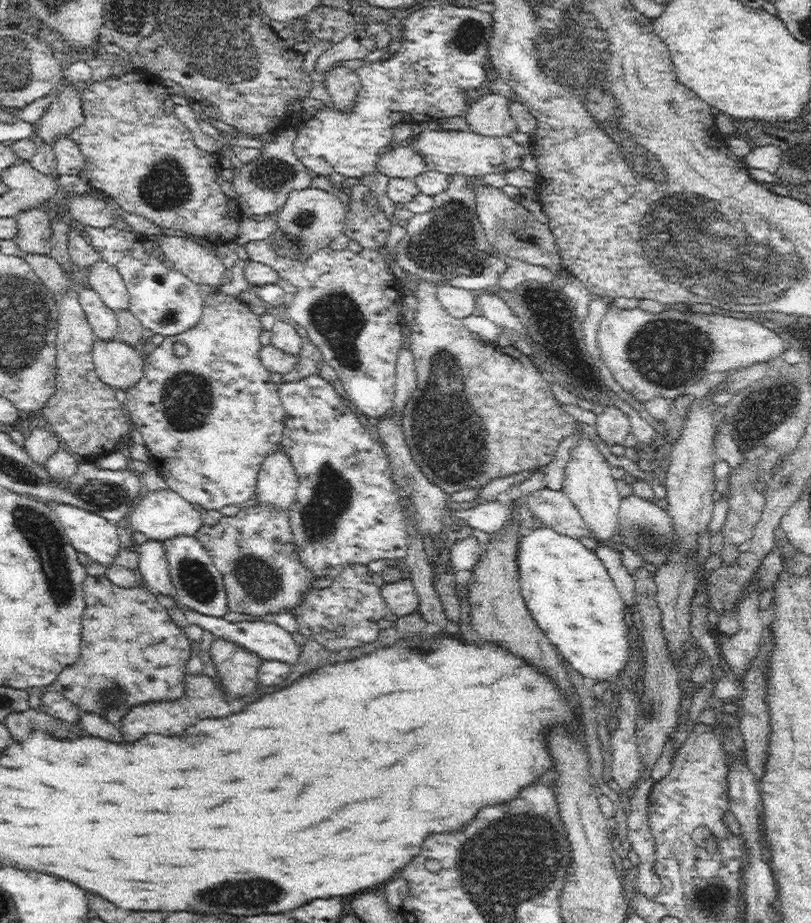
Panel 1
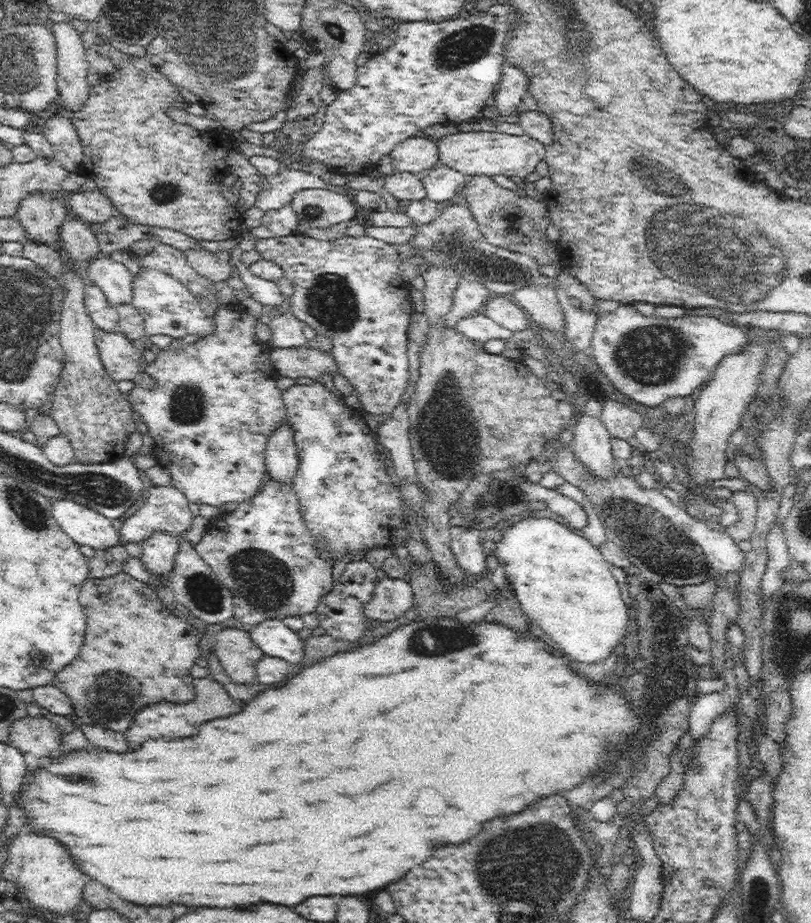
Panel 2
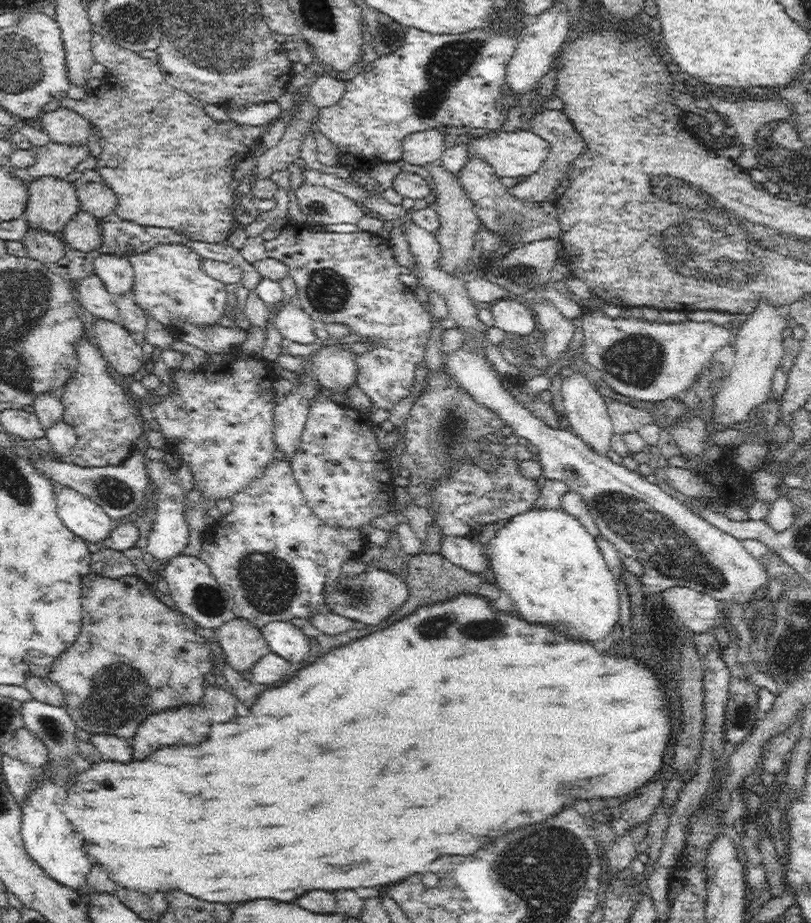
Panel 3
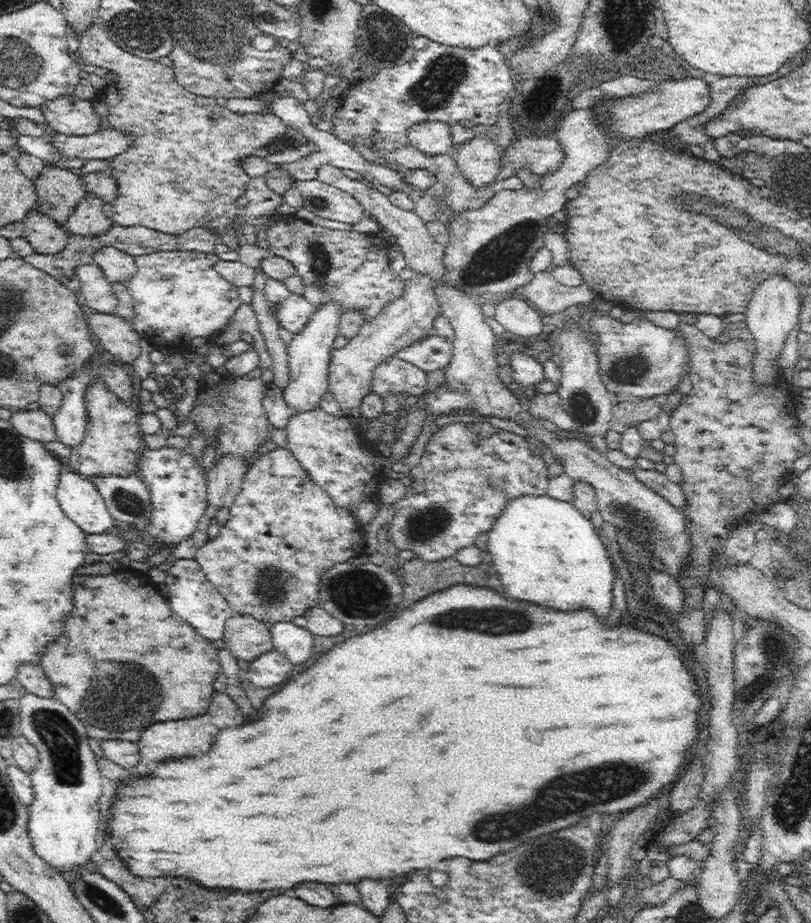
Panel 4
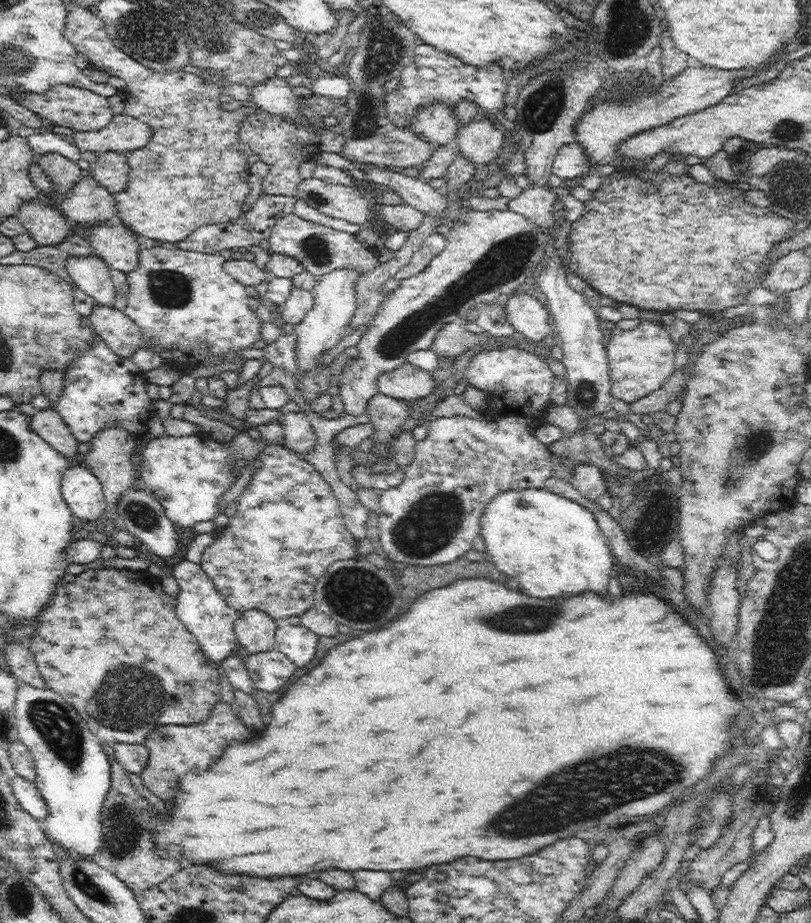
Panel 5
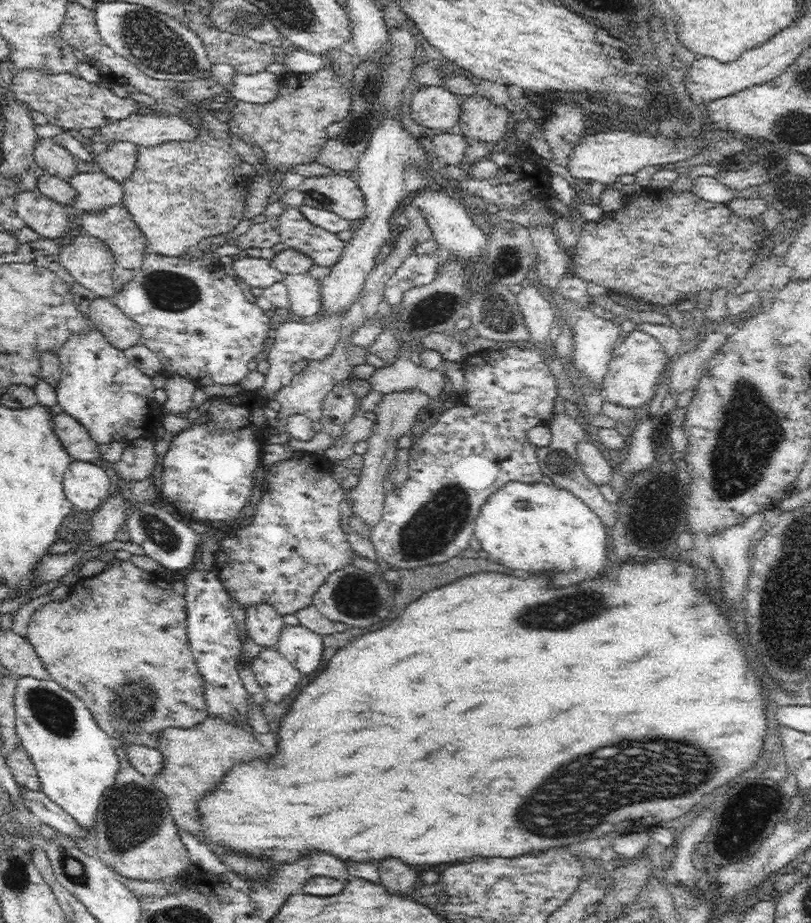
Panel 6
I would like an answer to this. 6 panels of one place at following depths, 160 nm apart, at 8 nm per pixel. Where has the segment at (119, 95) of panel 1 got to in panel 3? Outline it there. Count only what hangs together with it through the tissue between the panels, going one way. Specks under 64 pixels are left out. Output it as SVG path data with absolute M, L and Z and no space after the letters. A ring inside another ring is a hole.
M100 29L94 31L90 38L93 60L98 64L106 66L107 73L101 79L101 85L90 92L88 96L82 100L75 100L70 97L61 99L61 106L64 108L74 109L76 114L84 117L90 127L94 129L92 133L92 141L94 142L97 153L97 164L94 168L108 184L108 187L114 191L118 202L114 212L121 220L129 220L142 226L157 226L160 228L171 228L180 233L186 232L186 236L192 241L216 243L222 242L228 238L228 233L236 226L235 213L238 209L235 194L237 193L230 182L232 182L234 171L238 160L242 160L246 155L251 154L256 145L259 144L263 134L268 130L268 126L248 126L232 119L228 121L216 121L210 118L204 111L206 103L190 96L183 90L174 88L167 83L162 74L162 69L158 66L158 61L142 58L138 53L123 48L116 43L111 37L108 37Z

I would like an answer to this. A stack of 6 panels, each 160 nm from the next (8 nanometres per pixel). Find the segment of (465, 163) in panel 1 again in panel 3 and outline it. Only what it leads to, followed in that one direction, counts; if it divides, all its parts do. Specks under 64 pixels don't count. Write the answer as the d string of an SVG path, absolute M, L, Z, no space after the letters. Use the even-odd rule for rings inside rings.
M523 127L518 131L500 131L492 136L471 136L468 142L468 159L480 157L496 171L499 177L517 178L518 176L530 176L538 170L538 167L546 160L550 150L550 143L534 132Z

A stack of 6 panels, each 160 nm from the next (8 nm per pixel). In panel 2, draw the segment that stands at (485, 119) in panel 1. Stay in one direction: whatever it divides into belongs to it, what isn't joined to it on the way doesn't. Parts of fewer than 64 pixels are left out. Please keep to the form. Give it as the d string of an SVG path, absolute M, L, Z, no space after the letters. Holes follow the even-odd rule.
M505 64L499 83L500 88L495 92L495 106L491 112L493 115L514 117L517 113L516 108L526 95L528 75L514 65Z

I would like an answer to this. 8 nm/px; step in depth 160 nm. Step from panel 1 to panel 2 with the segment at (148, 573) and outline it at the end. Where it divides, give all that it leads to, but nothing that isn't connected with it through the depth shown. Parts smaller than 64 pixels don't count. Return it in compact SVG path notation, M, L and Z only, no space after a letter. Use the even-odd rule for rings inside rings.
M158 531L141 542L140 559L156 582L168 578L180 548L180 540L181 536Z

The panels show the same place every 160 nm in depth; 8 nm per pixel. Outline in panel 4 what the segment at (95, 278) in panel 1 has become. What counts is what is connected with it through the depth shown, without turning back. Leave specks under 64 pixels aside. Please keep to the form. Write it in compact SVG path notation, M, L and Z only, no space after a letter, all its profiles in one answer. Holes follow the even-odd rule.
M106 246L98 250L93 260L102 268L105 278L111 284L114 282L126 284L138 272L134 257L117 250L114 246Z

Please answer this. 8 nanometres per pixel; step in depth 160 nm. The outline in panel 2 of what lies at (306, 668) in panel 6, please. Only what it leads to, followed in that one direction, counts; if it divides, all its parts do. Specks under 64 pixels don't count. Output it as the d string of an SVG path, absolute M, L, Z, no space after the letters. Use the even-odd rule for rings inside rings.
M282 618L264 620L254 627L247 628L250 640L262 650L264 655L275 656L294 666L304 656L303 640L290 629Z

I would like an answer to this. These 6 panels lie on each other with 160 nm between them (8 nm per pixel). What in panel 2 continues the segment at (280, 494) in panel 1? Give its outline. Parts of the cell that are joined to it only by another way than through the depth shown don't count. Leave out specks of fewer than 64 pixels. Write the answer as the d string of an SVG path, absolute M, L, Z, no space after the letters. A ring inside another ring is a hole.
M284 419L269 436L264 463L271 479L292 484L292 479L296 476L299 467L299 460L296 454L294 433L288 420Z

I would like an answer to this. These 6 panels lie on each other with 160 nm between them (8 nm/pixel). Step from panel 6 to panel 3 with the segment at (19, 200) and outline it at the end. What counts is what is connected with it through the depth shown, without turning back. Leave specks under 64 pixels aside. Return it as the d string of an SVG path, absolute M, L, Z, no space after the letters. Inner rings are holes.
M29 228L22 242L26 248L27 257L46 266L61 260L67 250L60 234L46 230Z

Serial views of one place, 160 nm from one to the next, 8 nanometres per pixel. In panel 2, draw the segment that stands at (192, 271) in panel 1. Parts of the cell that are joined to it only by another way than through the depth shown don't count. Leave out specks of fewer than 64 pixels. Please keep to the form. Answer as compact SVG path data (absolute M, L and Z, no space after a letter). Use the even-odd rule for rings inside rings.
M189 249L184 252L188 265L214 284L223 284L233 274L234 269L230 264L219 260L213 253L204 249L200 251Z

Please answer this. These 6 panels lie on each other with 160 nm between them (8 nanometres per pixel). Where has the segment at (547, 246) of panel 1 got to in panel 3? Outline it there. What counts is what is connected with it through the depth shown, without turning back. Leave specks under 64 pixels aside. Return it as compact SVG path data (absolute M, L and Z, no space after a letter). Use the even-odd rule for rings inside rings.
M470 157L464 168L459 172L461 187L466 191L472 203L474 211L480 219L480 226L506 236L515 247L538 240L547 240L560 237L560 225L558 213L554 203L530 202L521 200L509 193L509 189L501 183L501 177L488 164L488 161L480 157Z

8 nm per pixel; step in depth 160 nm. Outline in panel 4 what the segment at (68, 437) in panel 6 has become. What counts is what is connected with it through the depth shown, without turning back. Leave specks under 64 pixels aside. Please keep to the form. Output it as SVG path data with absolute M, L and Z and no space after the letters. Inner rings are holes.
M40 408L15 412L9 420L14 428L26 438L43 443L56 440L52 417Z

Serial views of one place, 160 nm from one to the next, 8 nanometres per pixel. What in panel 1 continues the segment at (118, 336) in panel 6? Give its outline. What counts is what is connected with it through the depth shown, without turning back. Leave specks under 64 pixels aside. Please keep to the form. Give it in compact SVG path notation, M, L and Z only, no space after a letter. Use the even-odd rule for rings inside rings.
M118 337L95 341L93 363L98 379L114 390L126 392L144 376L140 348L126 344Z

